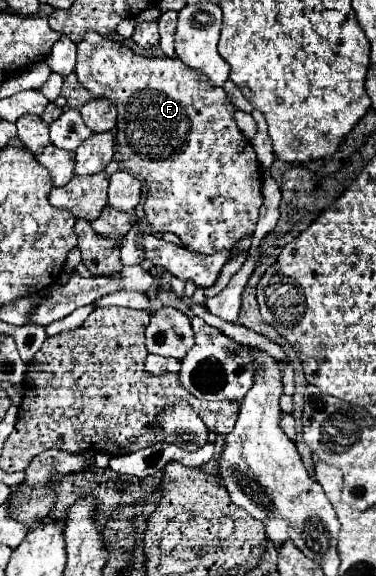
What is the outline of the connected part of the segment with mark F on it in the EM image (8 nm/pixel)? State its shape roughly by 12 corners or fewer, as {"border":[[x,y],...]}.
{"border":[[93,29],[75,73],[117,107],[145,217],[213,255],[263,175],[221,87]]}

